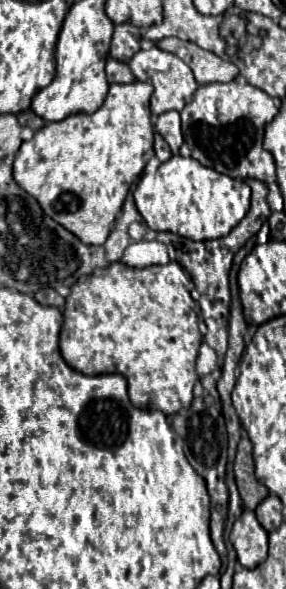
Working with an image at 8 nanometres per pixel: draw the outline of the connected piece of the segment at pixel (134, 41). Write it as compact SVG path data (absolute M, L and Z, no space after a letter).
M120 23L114 27L114 37L110 45L110 57L128 61L136 51L140 51L140 29L132 23Z

